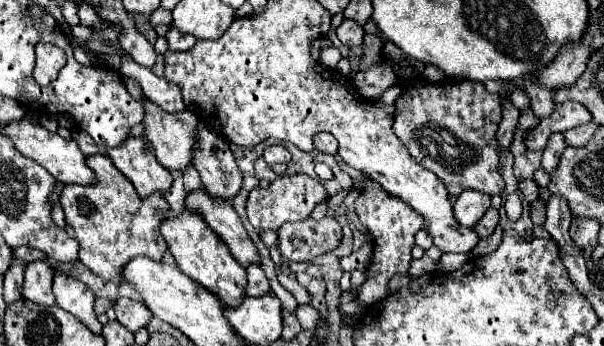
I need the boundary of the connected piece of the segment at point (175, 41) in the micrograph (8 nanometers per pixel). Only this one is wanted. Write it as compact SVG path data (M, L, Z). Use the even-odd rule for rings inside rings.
M171 27L165 37L167 37L167 41L169 41L169 49L171 49L171 51L189 51L189 49L193 49L195 43L197 43L197 39L195 39L193 35L185 35L185 33L181 33L181 31L175 29L175 27Z

